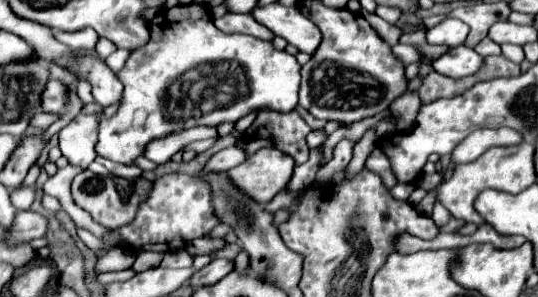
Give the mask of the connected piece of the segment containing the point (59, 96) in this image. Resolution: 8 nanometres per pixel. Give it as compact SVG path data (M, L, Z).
M51 79L43 93L43 109L47 113L59 113L59 107L63 107L67 103L67 93L69 93L67 83Z

